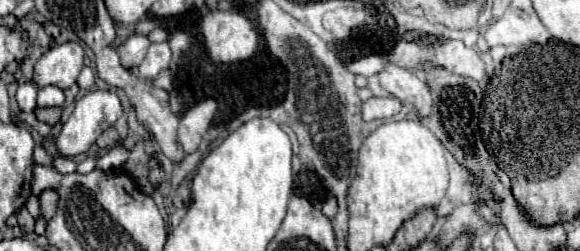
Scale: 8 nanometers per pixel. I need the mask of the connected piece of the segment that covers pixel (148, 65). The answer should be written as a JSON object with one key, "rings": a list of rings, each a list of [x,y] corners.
{"rings":[[[151,43],[145,59],[137,67],[139,69],[139,75],[145,77],[147,81],[151,81],[151,79],[157,77],[157,73],[161,69],[167,69],[169,67],[169,61],[171,61],[169,43]]]}

